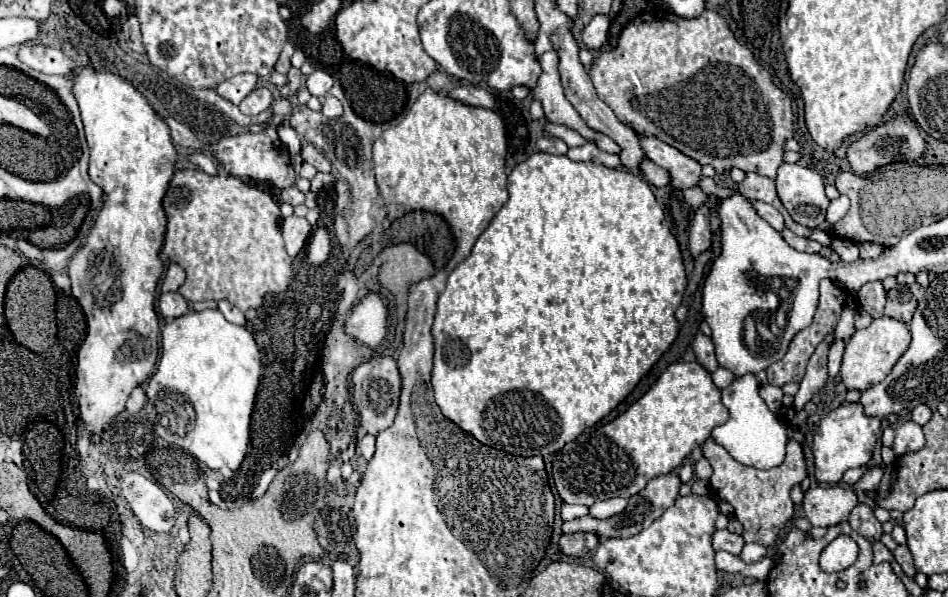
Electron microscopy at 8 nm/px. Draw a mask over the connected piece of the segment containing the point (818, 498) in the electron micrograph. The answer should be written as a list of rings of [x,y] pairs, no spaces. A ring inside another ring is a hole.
[[[809,488],[803,498],[805,516],[813,526],[829,528],[839,522],[845,522],[851,510],[857,506],[857,496],[853,488]]]

